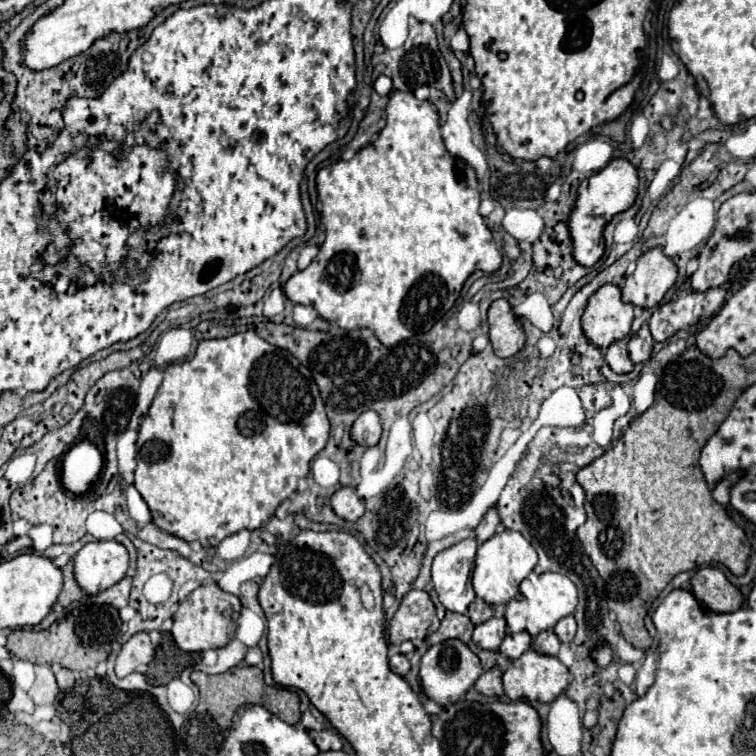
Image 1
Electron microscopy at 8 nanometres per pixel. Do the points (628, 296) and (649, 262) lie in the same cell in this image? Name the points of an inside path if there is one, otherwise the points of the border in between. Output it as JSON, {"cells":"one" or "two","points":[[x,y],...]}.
{"cells":"one","points":[[637,290]]}

